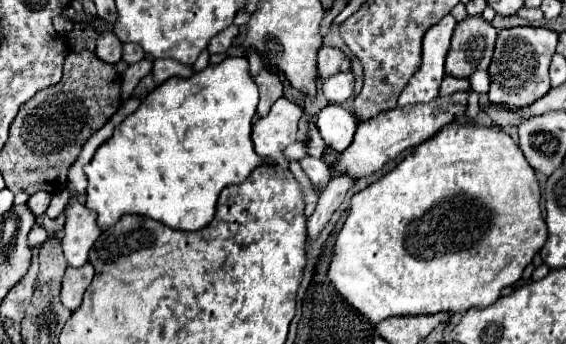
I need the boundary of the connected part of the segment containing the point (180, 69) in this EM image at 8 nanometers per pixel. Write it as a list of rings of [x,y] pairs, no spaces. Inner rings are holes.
[[[161,58],[153,62],[153,80],[155,84],[163,84],[167,78],[173,76],[181,76],[181,78],[189,78],[193,76],[193,66],[187,66],[183,62],[177,62],[173,58]]]

